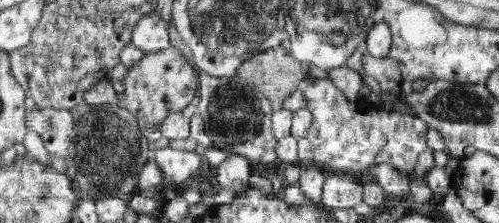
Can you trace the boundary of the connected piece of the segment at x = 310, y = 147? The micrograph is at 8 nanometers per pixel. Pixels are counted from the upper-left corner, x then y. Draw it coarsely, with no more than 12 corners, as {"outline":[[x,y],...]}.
{"outline":[[329,77],[307,83],[301,165],[426,181],[428,125],[366,112]]}

